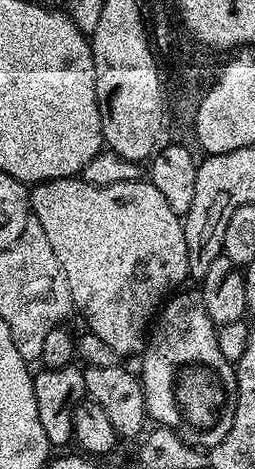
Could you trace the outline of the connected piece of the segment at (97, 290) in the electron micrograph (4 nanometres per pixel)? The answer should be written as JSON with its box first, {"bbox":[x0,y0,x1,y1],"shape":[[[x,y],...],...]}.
{"bbox":[29,176,189,358],"shape":[[[80,176],[42,181],[32,186],[29,207],[51,242],[59,267],[63,267],[71,299],[76,312],[85,316],[88,332],[106,341],[118,358],[136,358],[144,354],[151,322],[163,299],[180,290],[184,286],[181,284],[189,277],[187,239],[182,218],[171,211],[161,192],[148,179],[110,185],[92,185]]]}

